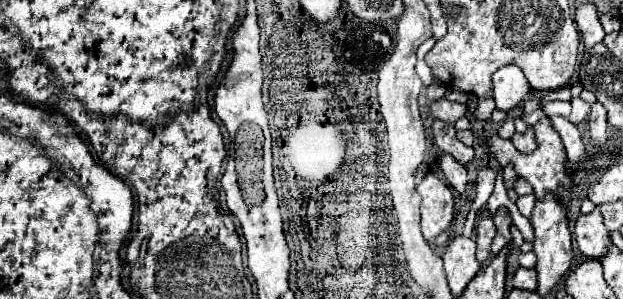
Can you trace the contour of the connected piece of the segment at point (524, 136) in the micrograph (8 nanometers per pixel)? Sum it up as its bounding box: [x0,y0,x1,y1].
[512,125,538,153]

